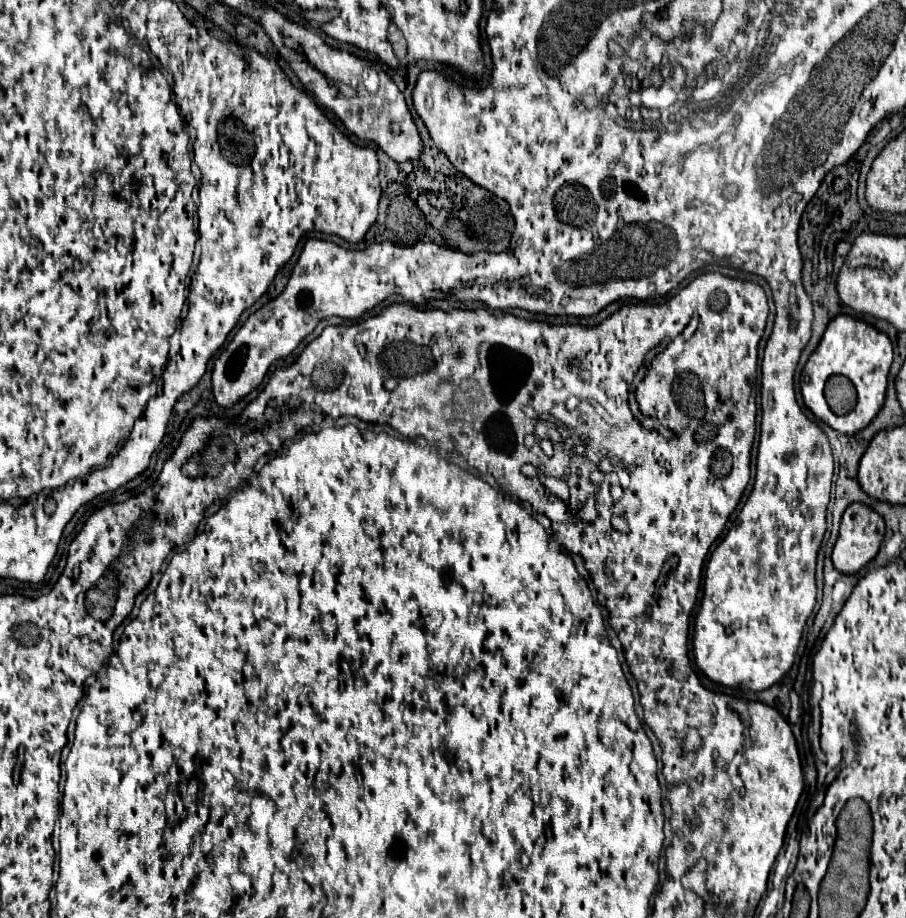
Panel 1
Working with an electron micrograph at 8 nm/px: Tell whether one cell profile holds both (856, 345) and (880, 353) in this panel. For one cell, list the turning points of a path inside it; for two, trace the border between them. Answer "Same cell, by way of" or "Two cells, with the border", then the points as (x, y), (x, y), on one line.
Same cell, by way of (867, 353)

